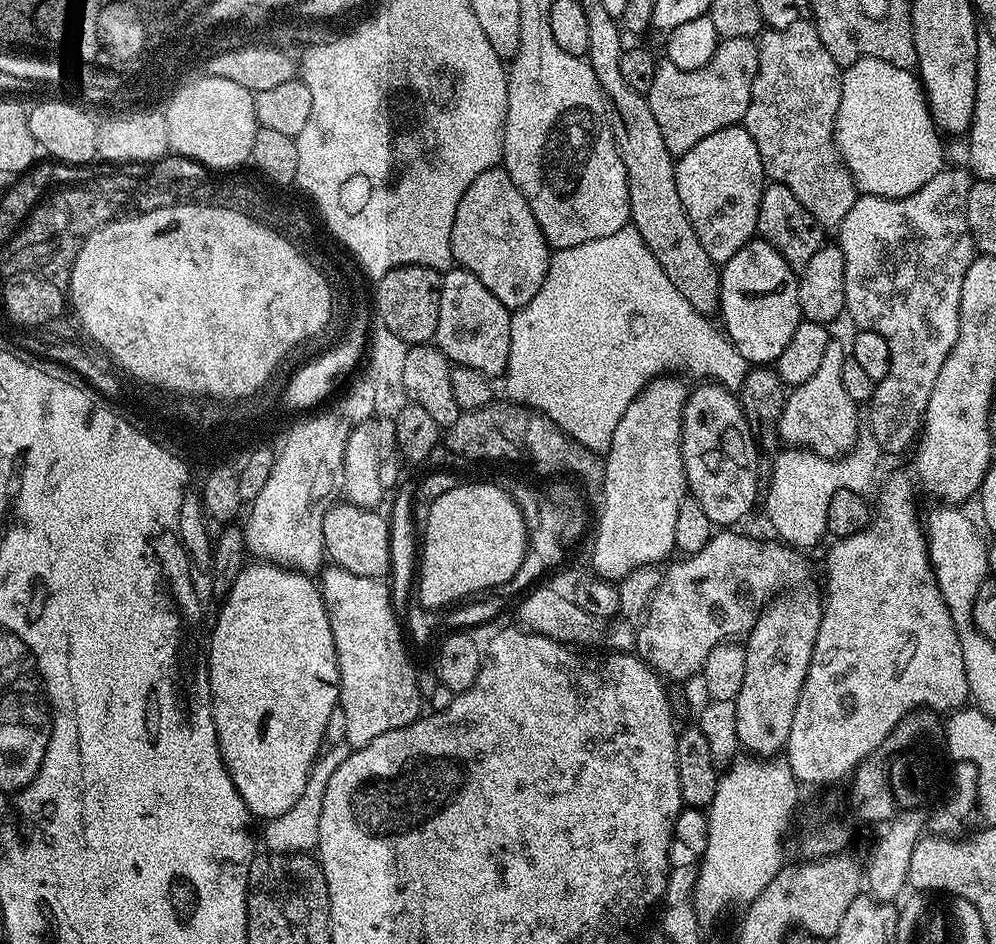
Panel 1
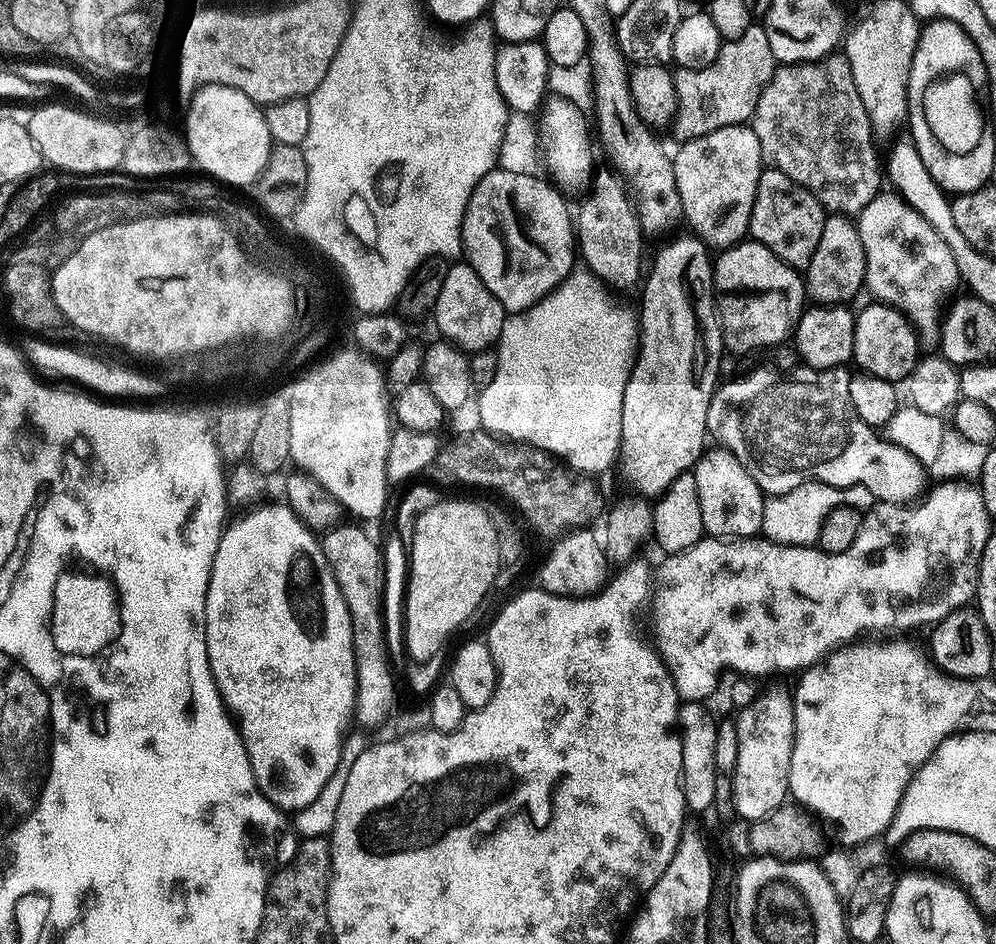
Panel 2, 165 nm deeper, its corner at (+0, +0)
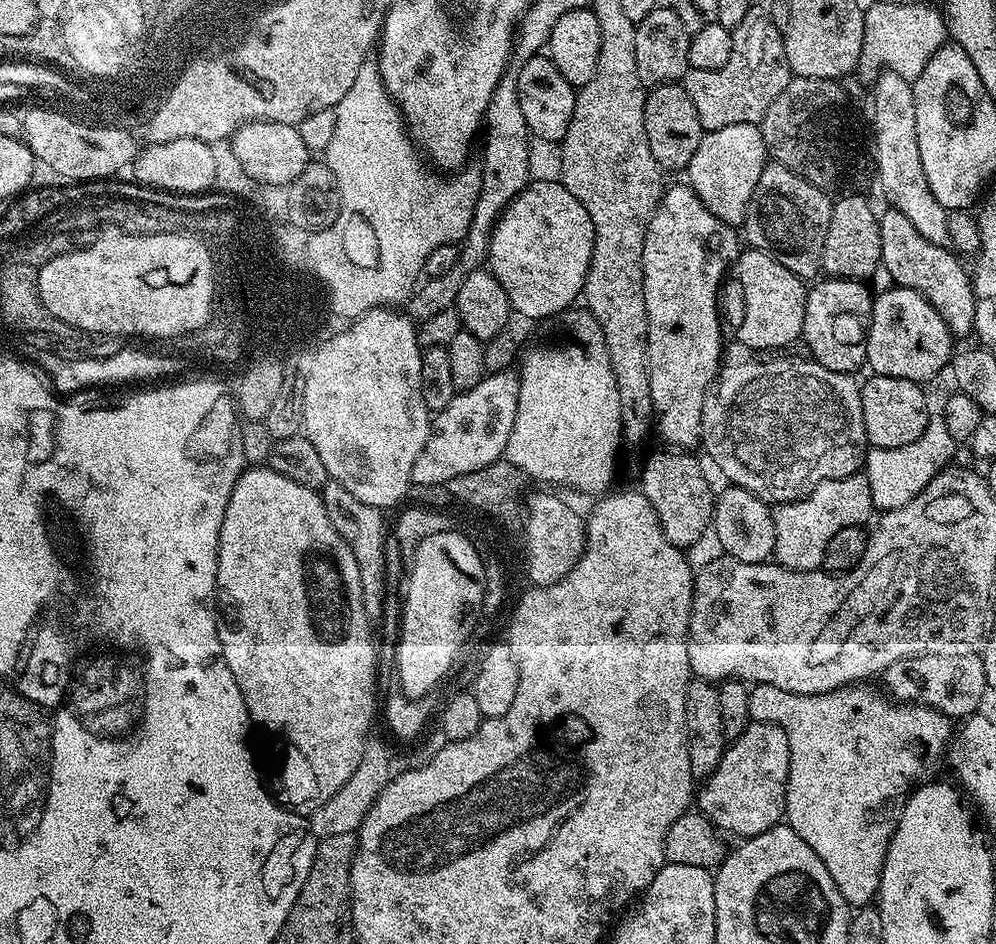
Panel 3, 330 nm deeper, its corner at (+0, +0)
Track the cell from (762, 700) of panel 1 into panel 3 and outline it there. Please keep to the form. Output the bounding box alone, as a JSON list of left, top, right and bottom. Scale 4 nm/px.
[698,723,790,838]

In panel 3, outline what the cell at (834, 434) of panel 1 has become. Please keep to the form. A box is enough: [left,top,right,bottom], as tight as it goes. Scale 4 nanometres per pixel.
[702,358,870,505]

